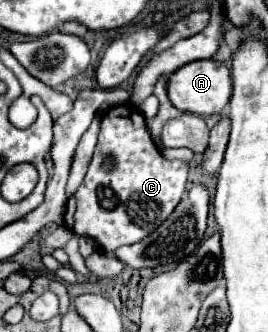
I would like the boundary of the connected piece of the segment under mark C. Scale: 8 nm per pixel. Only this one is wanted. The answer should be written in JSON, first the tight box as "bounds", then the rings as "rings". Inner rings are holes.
{"bounds":[67,106,187,254],"rings":[[[113,106],[103,114],[99,142],[89,162],[87,176],[79,190],[69,198],[67,222],[69,230],[93,238],[105,254],[113,254],[121,246],[135,244],[149,236],[179,204],[185,182],[187,162],[167,160],[147,136],[143,114],[131,106]],[[107,154],[115,156],[115,170],[105,172],[101,162]]]}

